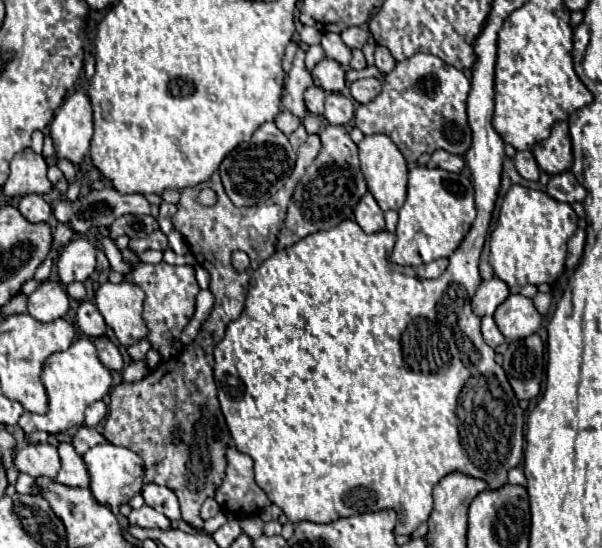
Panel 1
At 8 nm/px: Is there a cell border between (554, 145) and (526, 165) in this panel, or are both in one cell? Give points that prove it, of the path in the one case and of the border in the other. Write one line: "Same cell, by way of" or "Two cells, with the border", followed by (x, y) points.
Two cells, with the border (532, 149), (532, 153), (534, 154), (535, 160), (537, 161), (537, 164), (540, 165), (540, 171)

